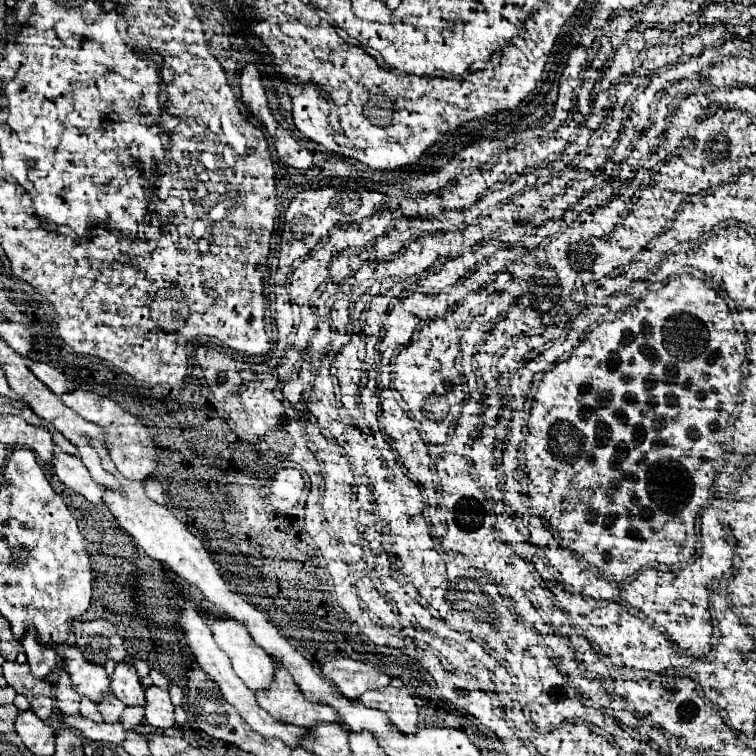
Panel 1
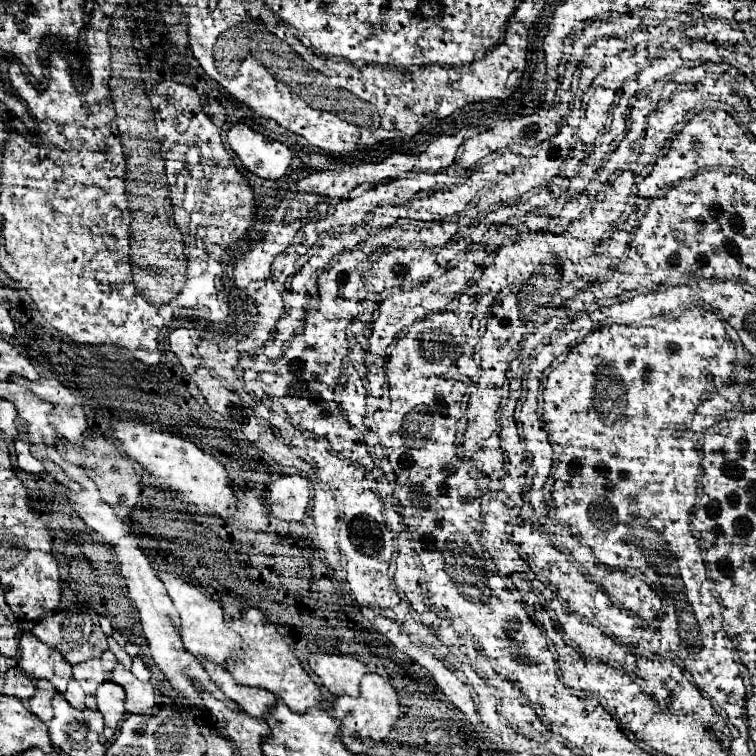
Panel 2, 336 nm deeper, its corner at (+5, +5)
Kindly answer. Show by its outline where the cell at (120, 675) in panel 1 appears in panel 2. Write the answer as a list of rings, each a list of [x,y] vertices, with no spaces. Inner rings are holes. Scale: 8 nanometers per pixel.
[[[105,681],[99,689],[97,689],[97,703],[99,703],[99,711],[103,713],[105,719],[105,729],[107,733],[103,733],[105,739],[113,737],[115,729],[119,727],[119,723],[125,719],[125,691],[121,685]]]

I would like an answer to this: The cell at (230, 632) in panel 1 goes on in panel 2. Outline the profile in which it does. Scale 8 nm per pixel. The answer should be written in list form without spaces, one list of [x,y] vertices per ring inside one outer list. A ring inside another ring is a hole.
[[[157,571],[157,577],[163,581],[173,605],[179,611],[179,629],[181,629],[181,639],[183,639],[185,649],[193,657],[207,657],[213,663],[217,663],[221,667],[227,667],[227,661],[229,661],[231,653],[241,649],[241,639],[225,623],[221,605],[217,601],[205,597],[197,587],[189,585],[187,581],[183,581],[181,577],[177,577],[173,573]]]

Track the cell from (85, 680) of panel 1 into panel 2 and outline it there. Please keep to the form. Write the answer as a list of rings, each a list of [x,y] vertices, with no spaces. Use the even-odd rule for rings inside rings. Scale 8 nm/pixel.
[[[25,631],[21,635],[19,647],[21,647],[19,665],[29,677],[51,681],[59,693],[63,693],[67,689],[73,669],[59,651],[47,647],[29,631]]]

